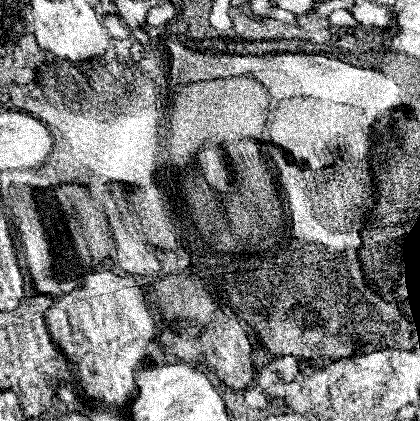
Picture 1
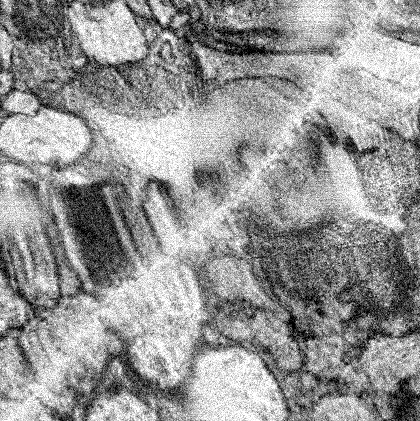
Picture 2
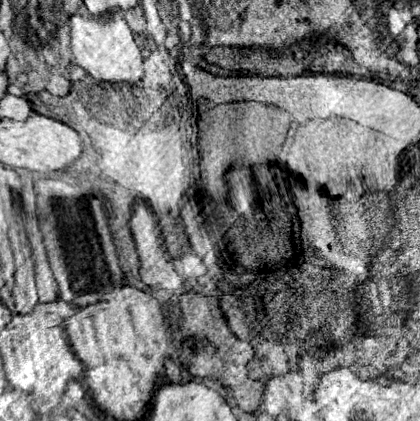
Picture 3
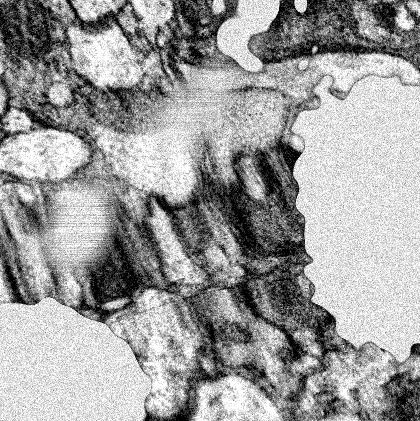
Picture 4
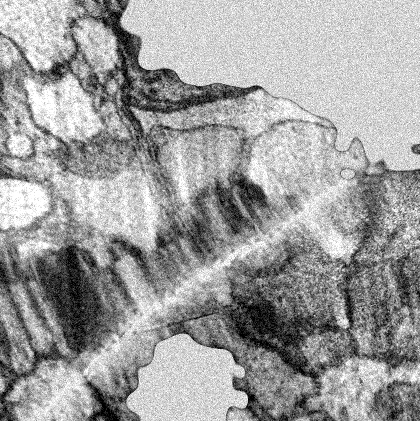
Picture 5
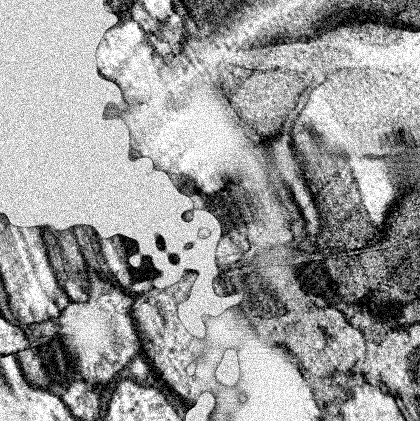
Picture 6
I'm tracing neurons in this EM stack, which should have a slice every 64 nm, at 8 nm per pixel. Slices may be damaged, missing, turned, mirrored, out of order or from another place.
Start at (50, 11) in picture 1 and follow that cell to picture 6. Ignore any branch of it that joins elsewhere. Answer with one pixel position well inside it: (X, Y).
(123, 55)

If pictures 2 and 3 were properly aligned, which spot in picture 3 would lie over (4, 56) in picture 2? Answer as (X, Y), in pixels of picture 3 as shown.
(0, 61)

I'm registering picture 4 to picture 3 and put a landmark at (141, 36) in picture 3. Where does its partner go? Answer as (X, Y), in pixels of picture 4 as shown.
(135, 36)

